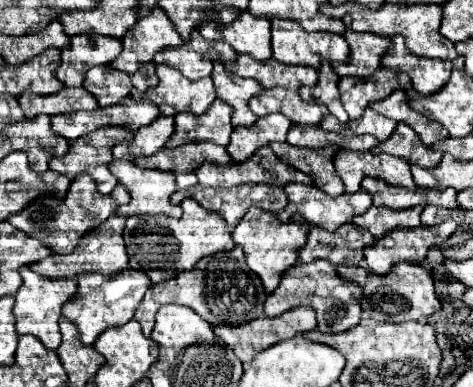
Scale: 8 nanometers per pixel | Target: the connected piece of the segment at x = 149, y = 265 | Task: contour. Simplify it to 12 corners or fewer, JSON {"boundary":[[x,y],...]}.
{"boundary":[[192,198],[180,220],[126,220],[130,268],[152,282],[236,246],[220,214]]}

